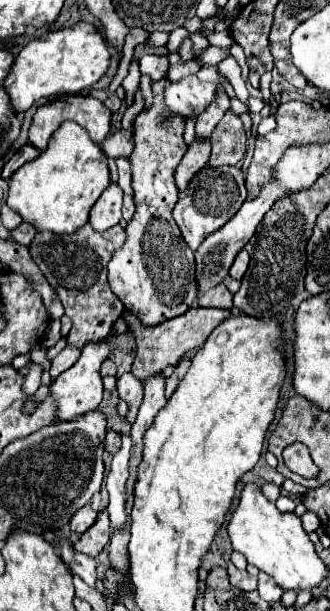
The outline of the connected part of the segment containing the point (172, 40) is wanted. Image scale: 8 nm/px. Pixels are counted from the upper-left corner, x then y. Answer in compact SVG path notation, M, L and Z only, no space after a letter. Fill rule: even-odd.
M183 27L175 29L175 31L169 35L167 49L169 49L169 51L177 51L177 49L179 49L179 45L181 45L181 41L183 41L185 37L189 37L189 31L187 31L187 29L183 29Z

